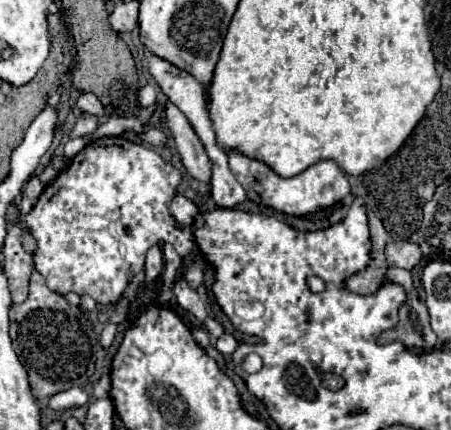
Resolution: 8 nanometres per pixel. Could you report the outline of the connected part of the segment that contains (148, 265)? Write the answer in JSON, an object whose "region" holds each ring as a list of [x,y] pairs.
{"region":[[[153,246],[147,252],[147,262],[145,262],[145,280],[155,280],[163,270],[163,252],[159,246]]]}

